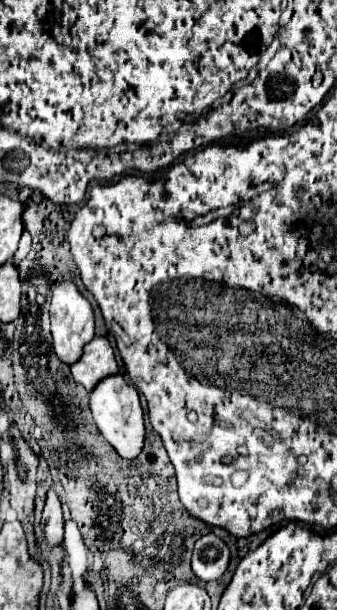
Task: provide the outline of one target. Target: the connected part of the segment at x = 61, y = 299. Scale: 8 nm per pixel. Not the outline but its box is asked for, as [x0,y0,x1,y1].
[51,281,95,365]

